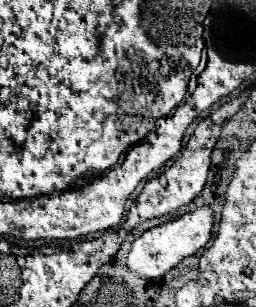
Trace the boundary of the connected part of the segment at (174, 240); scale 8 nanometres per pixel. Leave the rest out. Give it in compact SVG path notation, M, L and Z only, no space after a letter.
M200 207L192 213L186 213L182 217L178 217L176 221L158 225L148 229L144 235L140 235L130 249L128 255L128 269L146 277L146 279L156 279L166 275L170 269L174 269L184 257L200 251L208 241L210 241L210 233L212 233L212 209L208 207Z

